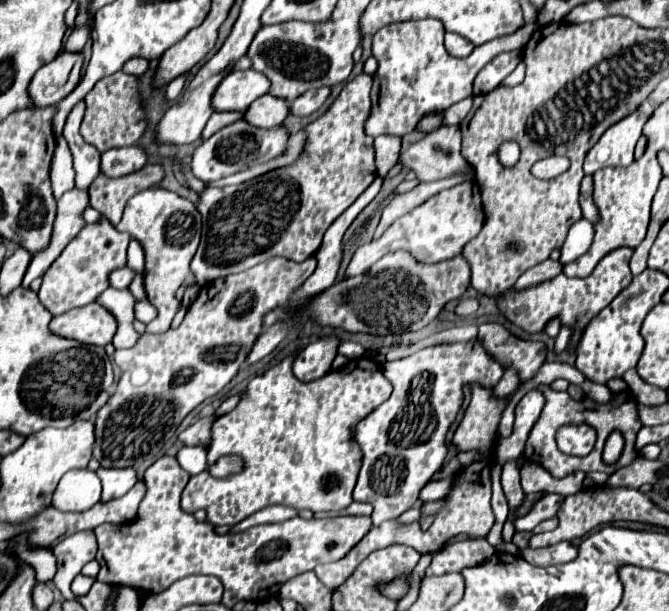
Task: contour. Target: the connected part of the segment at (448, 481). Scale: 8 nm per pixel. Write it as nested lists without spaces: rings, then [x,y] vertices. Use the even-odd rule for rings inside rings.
[[[445,478],[445,480],[437,480],[437,482],[429,482],[423,490],[421,490],[421,500],[423,502],[433,502],[433,500],[441,500],[449,496],[449,490],[453,488],[455,478]]]

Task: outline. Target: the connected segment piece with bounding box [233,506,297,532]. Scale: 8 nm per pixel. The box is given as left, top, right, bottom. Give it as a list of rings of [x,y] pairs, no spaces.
[[[267,506],[263,510],[259,510],[257,514],[251,514],[249,518],[245,518],[243,522],[233,526],[233,532],[243,532],[251,526],[259,526],[259,524],[273,524],[273,522],[285,522],[287,518],[295,518],[297,510],[289,508],[289,506]]]

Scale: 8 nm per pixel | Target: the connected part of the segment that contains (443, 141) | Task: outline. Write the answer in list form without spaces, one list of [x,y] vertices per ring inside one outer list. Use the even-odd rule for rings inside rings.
[[[443,126],[411,144],[399,158],[399,164],[413,170],[421,182],[447,178],[459,170],[467,170],[467,160],[459,152],[459,126]]]

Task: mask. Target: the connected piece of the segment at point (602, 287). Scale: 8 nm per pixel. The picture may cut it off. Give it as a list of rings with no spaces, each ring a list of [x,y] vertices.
[[[617,248],[613,252],[609,252],[593,270],[591,276],[587,278],[565,278],[565,274],[559,274],[551,280],[545,280],[541,284],[529,286],[525,290],[517,290],[515,286],[505,290],[505,294],[499,296],[497,300],[497,308],[505,314],[505,318],[519,326],[521,330],[529,332],[529,334],[539,334],[545,330],[545,326],[551,320],[559,320],[561,326],[569,326],[573,330],[567,350],[575,352],[583,334],[585,324],[589,324],[593,320],[593,316],[597,316],[605,306],[611,304],[611,300],[629,286],[631,282],[631,270],[629,270],[629,258],[631,258],[631,248]]]

